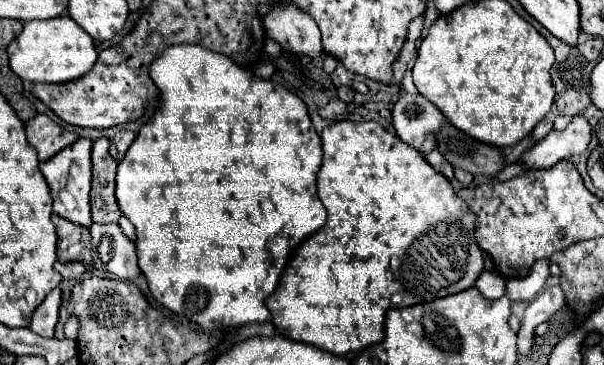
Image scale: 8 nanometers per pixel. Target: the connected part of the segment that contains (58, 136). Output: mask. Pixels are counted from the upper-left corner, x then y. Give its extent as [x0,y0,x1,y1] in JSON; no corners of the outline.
[25,115,79,161]

